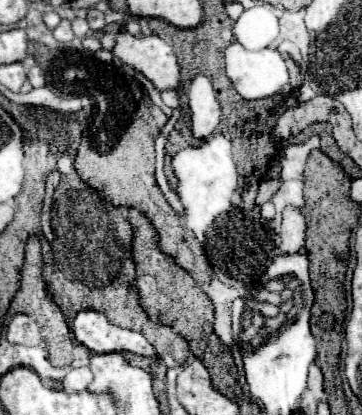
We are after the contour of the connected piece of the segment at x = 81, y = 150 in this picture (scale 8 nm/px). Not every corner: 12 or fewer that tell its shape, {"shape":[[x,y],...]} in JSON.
{"shape":[[150,101],[112,151],[84,133],[74,167],[110,203],[154,223],[160,249],[198,285],[212,281],[202,243],[154,179],[168,117]]}

